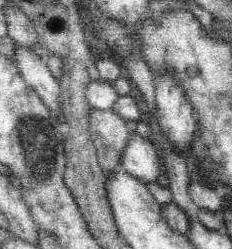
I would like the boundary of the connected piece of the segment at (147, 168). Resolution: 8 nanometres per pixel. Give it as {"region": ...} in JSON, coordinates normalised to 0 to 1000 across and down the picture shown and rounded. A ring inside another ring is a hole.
{"region":[[[578,534],[534,582],[517,659],[543,691],[578,703],[612,735],[672,727],[690,699],[681,667],[694,655],[698,643],[672,614],[672,586],[642,558]]]}

